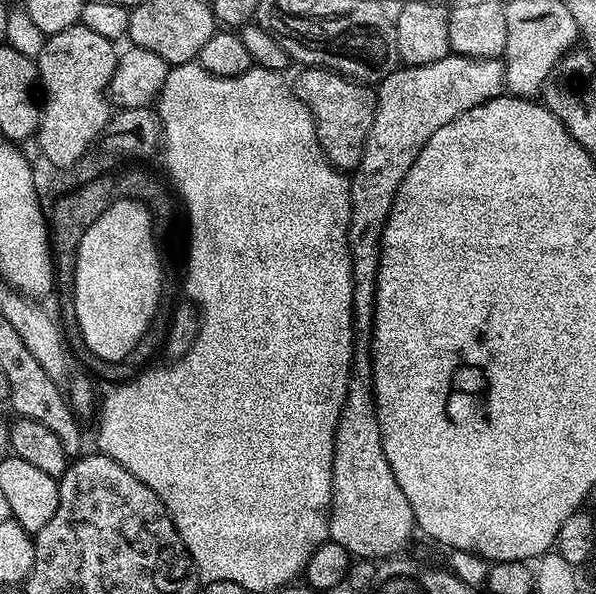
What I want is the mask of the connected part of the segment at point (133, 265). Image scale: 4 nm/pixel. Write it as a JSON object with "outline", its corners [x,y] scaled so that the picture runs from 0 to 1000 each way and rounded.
{"outline":[[[205,333],[190,338],[186,347],[180,347],[180,354],[173,354],[173,360],[166,360],[166,367],[159,367],[159,374],[153,374],[153,380],[146,380],[146,394],[139,394],[139,407],[133,407],[129,439],[126,441],[126,529],[122,535],[126,551],[133,561],[134,577],[143,577],[144,594],[149,599],[163,599],[166,604],[178,606],[180,609],[211,606],[220,596],[223,584],[242,569],[243,561],[250,557],[253,547],[258,544],[257,530],[262,529],[263,510],[270,505],[270,431],[263,426],[262,407],[265,409],[260,402],[257,360],[230,333]]]}

